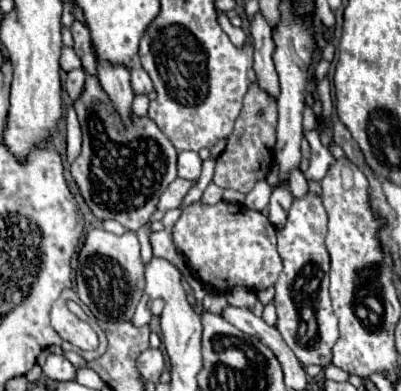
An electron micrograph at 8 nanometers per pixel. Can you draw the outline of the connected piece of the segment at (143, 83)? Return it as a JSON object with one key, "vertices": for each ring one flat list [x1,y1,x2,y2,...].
{"vertices":[[140,65,132,67,132,89,134,89,134,93,150,93,152,91,152,81]]}

